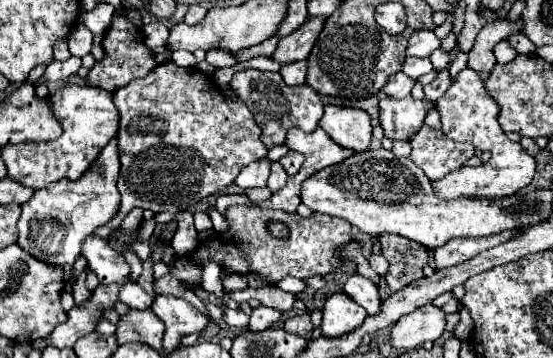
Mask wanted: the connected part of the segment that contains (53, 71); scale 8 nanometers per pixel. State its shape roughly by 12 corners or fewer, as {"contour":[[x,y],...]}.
{"contour":[[52,61],[44,69],[42,79],[64,81],[76,75],[82,61]]}

